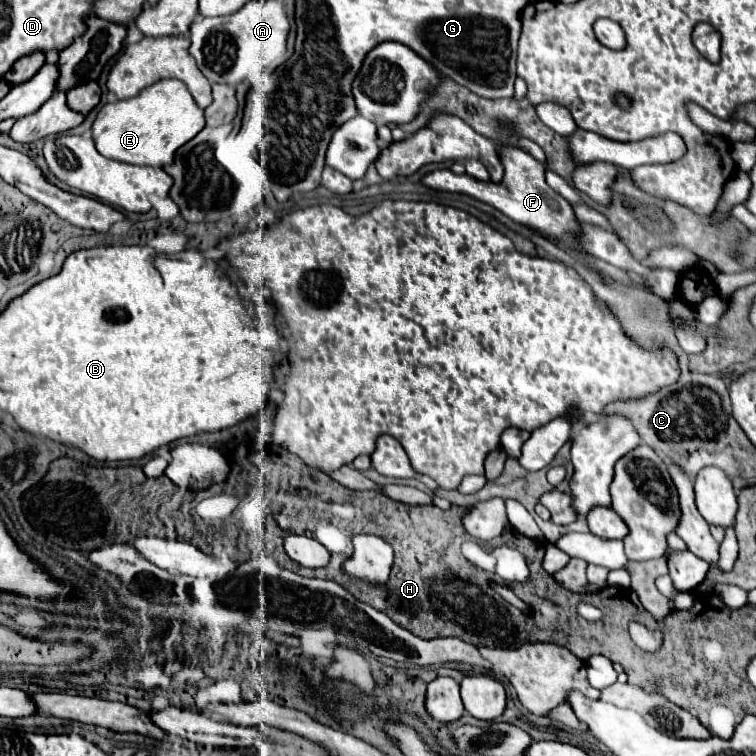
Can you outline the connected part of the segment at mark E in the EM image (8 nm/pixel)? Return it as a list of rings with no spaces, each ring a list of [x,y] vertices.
[[[160,80],[160,84],[152,84],[152,88],[146,88],[140,96],[132,100],[118,100],[104,104],[92,124],[92,134],[96,148],[106,158],[126,164],[164,168],[174,162],[176,150],[182,148],[186,142],[190,142],[202,128],[204,128],[204,110],[196,108],[196,102],[192,100],[190,92],[186,92],[184,84],[180,80]]]

